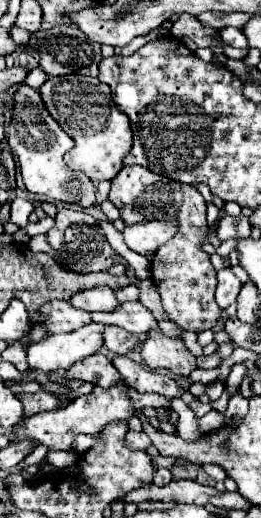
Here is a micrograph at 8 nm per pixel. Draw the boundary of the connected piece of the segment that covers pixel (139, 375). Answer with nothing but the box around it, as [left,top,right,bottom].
[111,356,181,400]

